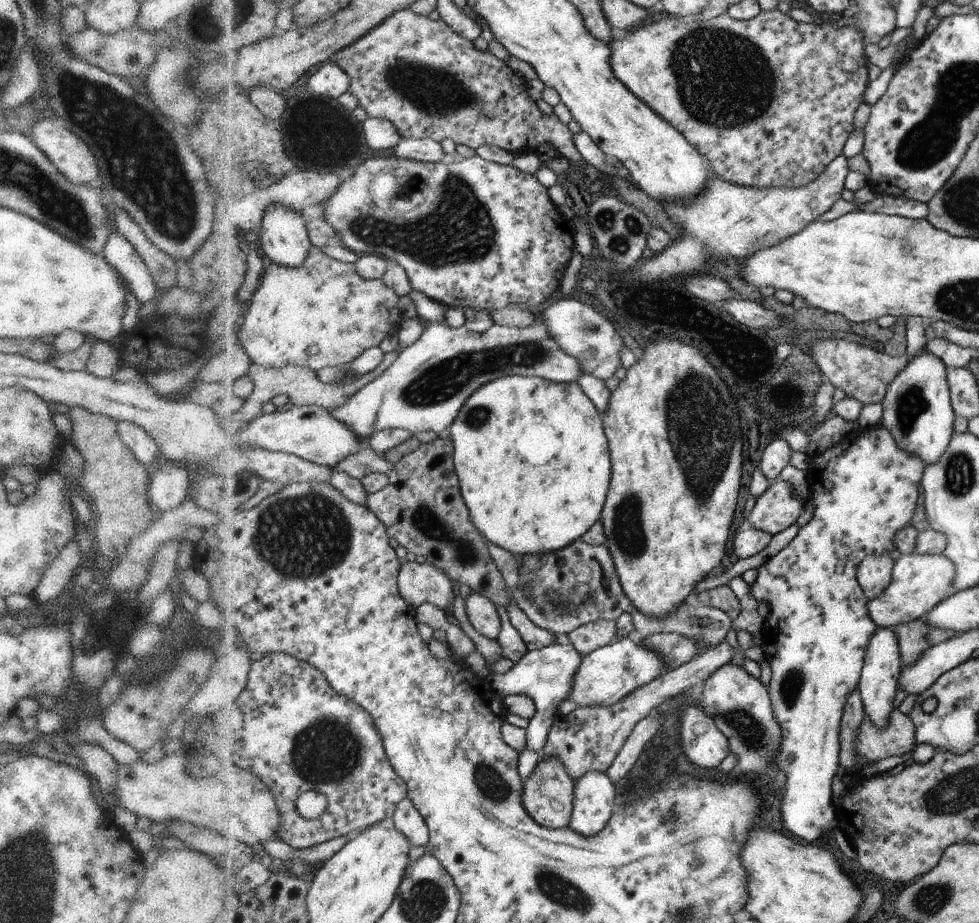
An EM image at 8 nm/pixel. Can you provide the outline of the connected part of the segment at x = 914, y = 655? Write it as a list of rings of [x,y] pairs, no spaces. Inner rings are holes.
[[[923,619],[913,620],[911,623],[898,624],[895,627],[896,636],[899,637],[899,649],[903,655],[903,666],[920,664],[920,660],[927,654],[928,648],[936,646],[927,638],[932,628]]]

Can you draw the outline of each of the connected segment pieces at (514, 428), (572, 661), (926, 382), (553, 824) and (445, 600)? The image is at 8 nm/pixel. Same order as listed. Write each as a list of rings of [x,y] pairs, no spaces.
[[[508,375],[492,380],[491,383],[480,387],[471,399],[466,403],[460,416],[451,426],[451,438],[455,444],[455,470],[459,475],[462,494],[466,504],[472,510],[472,522],[478,526],[478,530],[484,534],[484,539],[496,544],[512,554],[526,556],[532,554],[548,554],[556,552],[560,548],[567,547],[574,540],[591,530],[596,522],[600,522],[603,516],[602,506],[608,494],[610,482],[610,456],[608,456],[608,440],[604,432],[604,422],[594,403],[580,388],[578,383],[560,383],[539,377]]]
[[[572,643],[550,644],[542,650],[527,651],[520,660],[516,661],[514,668],[506,673],[495,673],[490,675],[491,684],[505,697],[510,695],[526,695],[535,704],[534,716],[529,720],[526,730],[526,746],[524,749],[532,752],[541,751],[548,742],[548,734],[558,720],[560,714],[558,706],[568,700],[572,688],[572,680],[576,672],[580,670],[580,662],[583,655],[578,652]]]
[[[928,349],[912,357],[908,366],[896,374],[881,402],[881,424],[892,430],[896,444],[900,444],[904,452],[920,456],[928,467],[942,458],[951,442],[954,412],[950,406],[950,385],[946,362]]]
[[[558,758],[539,760],[538,766],[534,768],[534,772],[530,774],[530,778],[524,784],[524,808],[527,808],[537,823],[547,829],[566,828],[571,823],[571,814],[574,810],[575,783],[564,768],[566,768],[566,764],[562,764]]]
[[[406,561],[400,570],[399,585],[404,598],[413,607],[426,602],[435,604],[445,613],[456,602],[456,586],[451,576],[430,562]]]

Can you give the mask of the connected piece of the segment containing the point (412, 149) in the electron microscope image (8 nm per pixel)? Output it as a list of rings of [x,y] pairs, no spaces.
[[[403,137],[402,142],[398,144],[398,148],[395,150],[395,154],[398,157],[417,160],[425,163],[437,163],[442,161],[450,161],[452,158],[448,158],[448,155],[444,153],[444,146],[441,142],[434,139],[419,139],[419,138],[406,138]]]

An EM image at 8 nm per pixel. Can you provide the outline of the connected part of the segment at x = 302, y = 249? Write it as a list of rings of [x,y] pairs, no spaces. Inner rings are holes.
[[[272,206],[264,214],[264,228],[256,248],[264,261],[275,261],[285,266],[302,266],[306,262],[314,244],[312,242],[310,221],[303,218],[300,210],[286,206]]]

